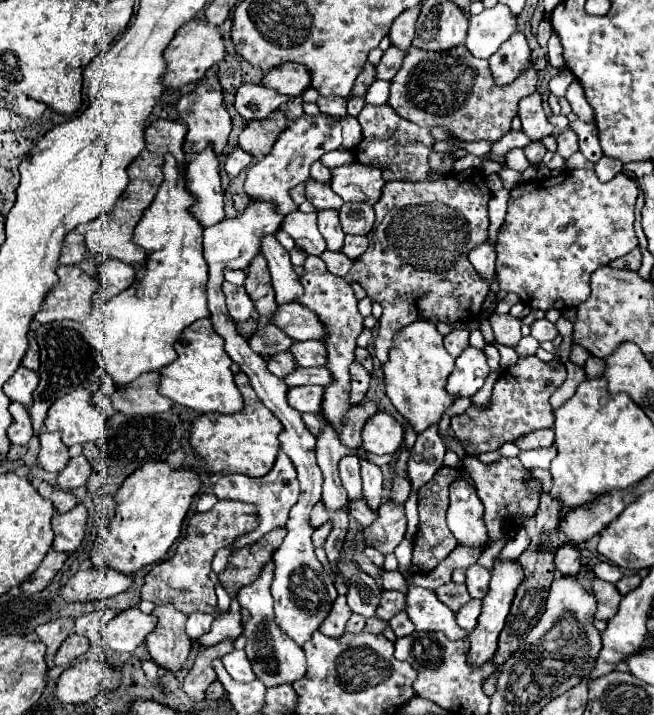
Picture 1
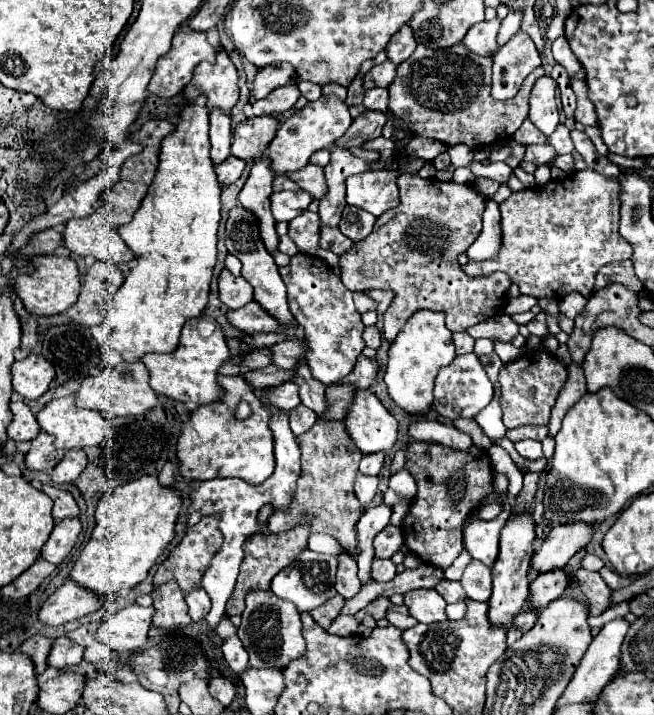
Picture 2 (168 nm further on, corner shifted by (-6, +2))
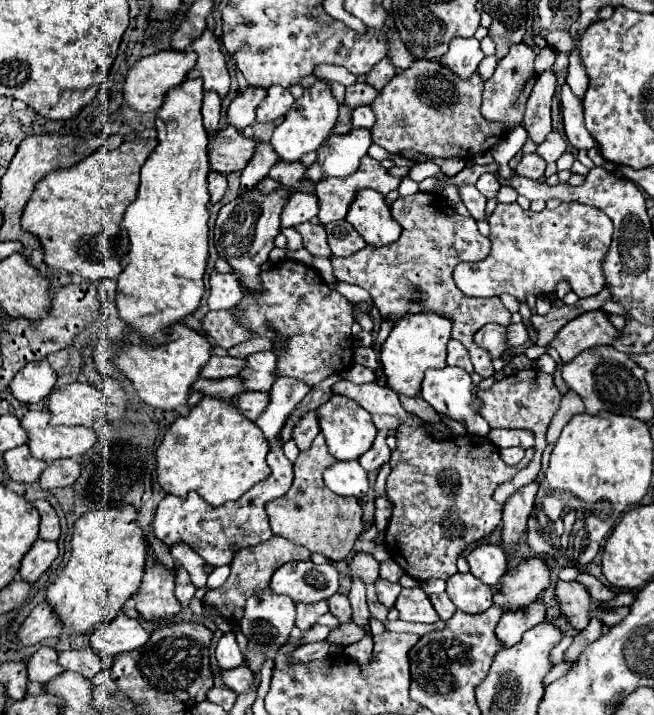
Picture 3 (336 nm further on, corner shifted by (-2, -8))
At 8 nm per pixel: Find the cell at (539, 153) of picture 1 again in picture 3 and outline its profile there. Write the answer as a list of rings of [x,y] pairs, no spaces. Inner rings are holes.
[[[523,154],[523,160],[517,164],[515,172],[517,172],[517,176],[539,180],[545,172],[545,160],[537,154]]]

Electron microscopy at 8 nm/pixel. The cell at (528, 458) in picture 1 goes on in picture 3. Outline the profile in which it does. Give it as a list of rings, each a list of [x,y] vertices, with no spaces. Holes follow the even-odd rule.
[[[505,448],[505,450],[501,450],[499,454],[501,454],[501,458],[503,458],[505,464],[515,466],[515,464],[519,464],[519,462],[523,460],[525,450],[523,450],[523,448]]]

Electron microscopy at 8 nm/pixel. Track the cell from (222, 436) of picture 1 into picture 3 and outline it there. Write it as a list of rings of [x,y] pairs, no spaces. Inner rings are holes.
[[[203,396],[187,416],[179,416],[171,424],[157,448],[157,480],[169,494],[187,496],[195,490],[209,504],[219,506],[241,498],[253,484],[267,480],[267,452],[269,446],[261,430],[245,418],[233,402]]]

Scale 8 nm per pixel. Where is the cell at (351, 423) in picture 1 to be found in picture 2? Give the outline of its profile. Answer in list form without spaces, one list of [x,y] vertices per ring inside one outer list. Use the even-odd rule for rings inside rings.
[[[317,420],[311,430],[297,436],[301,448],[301,474],[297,480],[297,490],[293,492],[293,500],[287,510],[273,510],[269,518],[269,528],[279,534],[295,528],[301,518],[309,522],[311,534],[323,532],[337,538],[347,552],[357,552],[357,518],[363,514],[359,500],[353,492],[353,478],[359,468],[361,452],[345,438],[345,428],[341,420],[323,422]]]

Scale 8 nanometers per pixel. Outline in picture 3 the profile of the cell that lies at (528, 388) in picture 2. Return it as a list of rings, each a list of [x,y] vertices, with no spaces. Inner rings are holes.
[[[537,368],[517,370],[511,376],[497,380],[489,390],[477,390],[477,398],[481,400],[481,416],[489,422],[489,428],[510,428],[531,430],[537,438],[537,462],[541,452],[545,450],[545,434],[553,414],[559,408],[561,392],[553,384],[553,376],[545,374]]]

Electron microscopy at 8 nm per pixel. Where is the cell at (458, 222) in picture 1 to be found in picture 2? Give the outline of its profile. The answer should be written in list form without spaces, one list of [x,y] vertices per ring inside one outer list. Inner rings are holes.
[[[409,172],[397,178],[397,186],[401,192],[397,210],[377,218],[373,232],[339,256],[341,282],[347,290],[381,288],[395,292],[391,306],[383,314],[383,336],[393,342],[407,318],[423,308],[445,312],[451,332],[465,332],[469,326],[499,314],[511,286],[509,276],[495,272],[485,278],[469,278],[457,262],[457,256],[481,234],[485,198],[471,184],[441,182],[437,178],[423,180]]]

